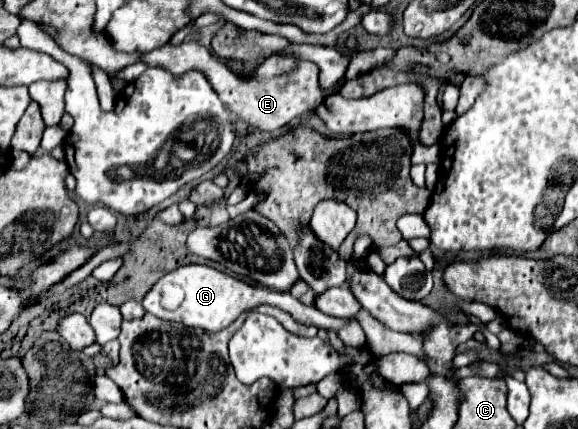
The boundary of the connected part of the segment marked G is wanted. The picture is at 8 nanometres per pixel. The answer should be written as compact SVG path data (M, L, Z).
M188 264L162 276L154 284L154 288L146 294L146 298L142 300L142 306L158 318L164 318L170 322L184 322L186 326L202 328L206 332L216 332L224 326L230 326L240 314L250 312L252 308L260 304L280 306L282 300L284 296L276 290L250 286L206 264Z

